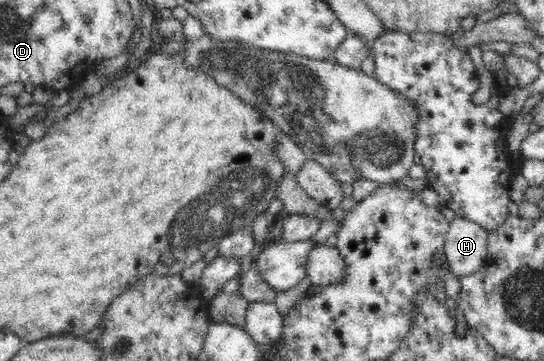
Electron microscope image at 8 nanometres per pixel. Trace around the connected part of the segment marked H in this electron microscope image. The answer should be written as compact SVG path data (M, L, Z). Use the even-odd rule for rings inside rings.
M456 216L450 222L444 252L453 276L481 273L488 256L488 231L476 222Z

